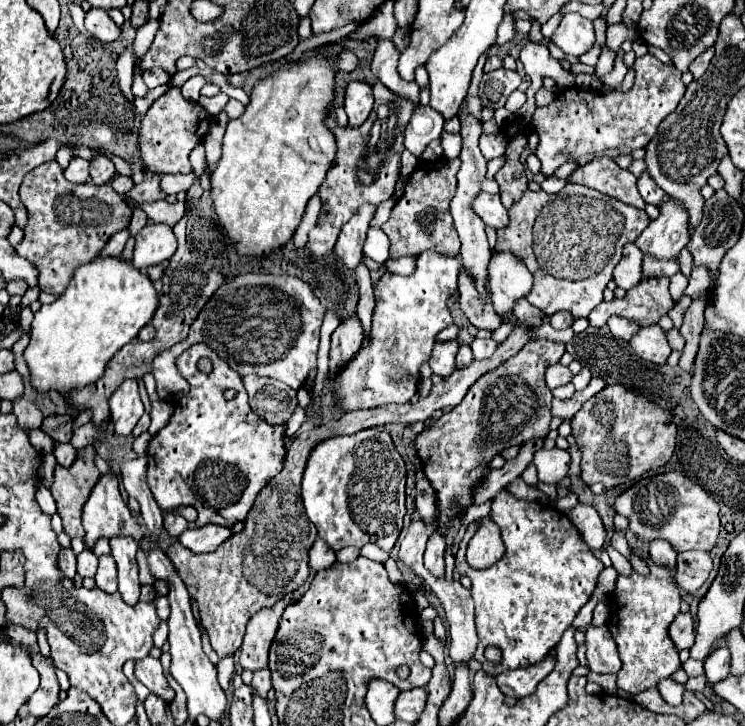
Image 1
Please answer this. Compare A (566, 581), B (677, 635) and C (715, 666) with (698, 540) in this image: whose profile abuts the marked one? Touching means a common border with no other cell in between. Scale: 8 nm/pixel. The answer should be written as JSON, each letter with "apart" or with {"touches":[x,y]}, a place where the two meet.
{"A":"apart","B":"apart","C":"apart"}

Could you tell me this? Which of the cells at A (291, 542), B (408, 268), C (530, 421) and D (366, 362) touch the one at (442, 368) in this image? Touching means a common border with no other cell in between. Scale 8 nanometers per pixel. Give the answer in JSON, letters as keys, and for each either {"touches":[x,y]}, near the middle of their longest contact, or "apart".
{"A":{"touches":[450,374]},"B":"apart","C":"apart","D":{"touches":[431,351]}}

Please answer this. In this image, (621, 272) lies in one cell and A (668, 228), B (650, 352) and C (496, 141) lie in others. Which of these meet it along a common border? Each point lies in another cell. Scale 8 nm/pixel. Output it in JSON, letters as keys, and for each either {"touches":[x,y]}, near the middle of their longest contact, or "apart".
{"A":{"touches":[638,249]},"B":"apart","C":"apart"}

